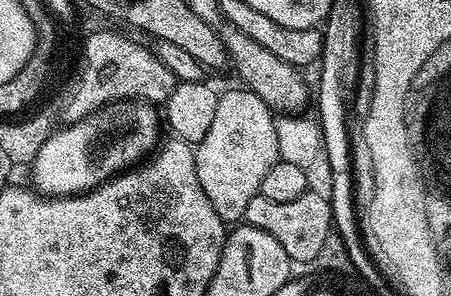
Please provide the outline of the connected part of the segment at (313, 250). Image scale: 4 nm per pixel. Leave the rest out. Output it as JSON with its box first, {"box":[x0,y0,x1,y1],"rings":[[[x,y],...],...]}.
{"box":[243,191,333,263],"rings":[[[314,191],[303,193],[297,199],[289,199],[289,203],[276,203],[274,199],[255,197],[250,201],[249,207],[245,207],[243,221],[261,231],[269,231],[269,235],[281,243],[285,255],[289,255],[292,263],[314,263],[320,254],[320,248],[324,246],[325,237],[333,232],[330,200],[324,194],[322,197]]]}

